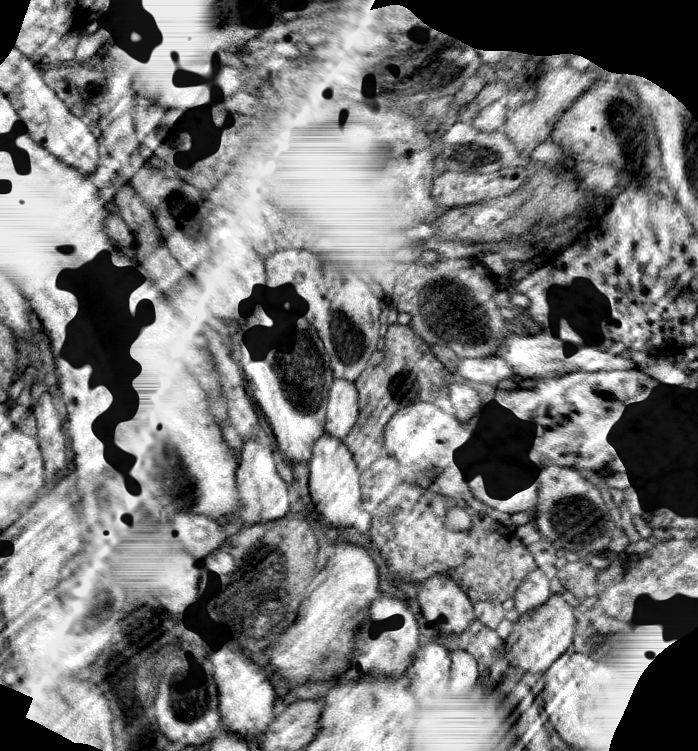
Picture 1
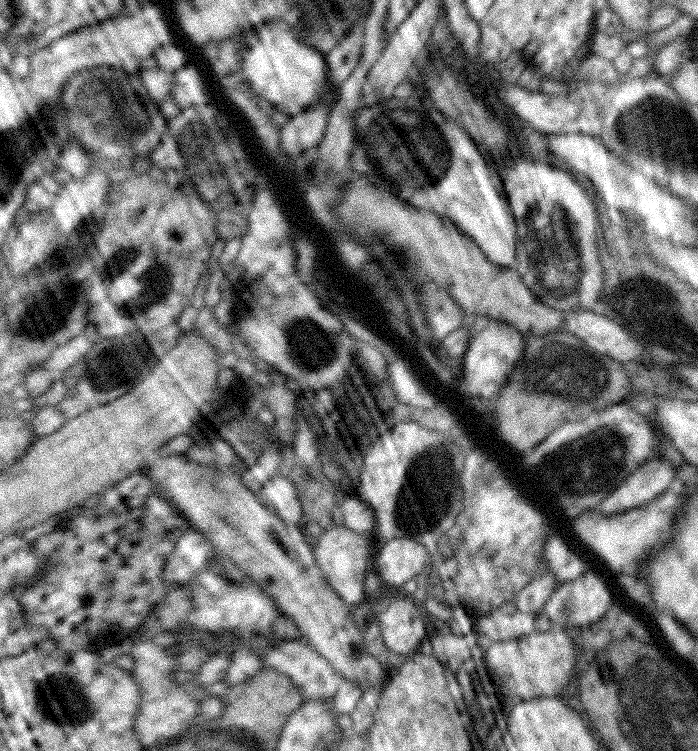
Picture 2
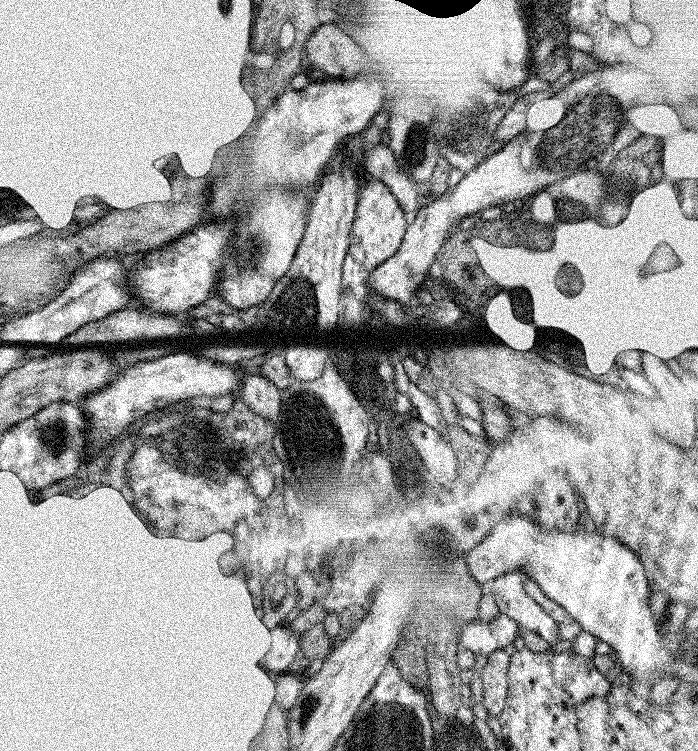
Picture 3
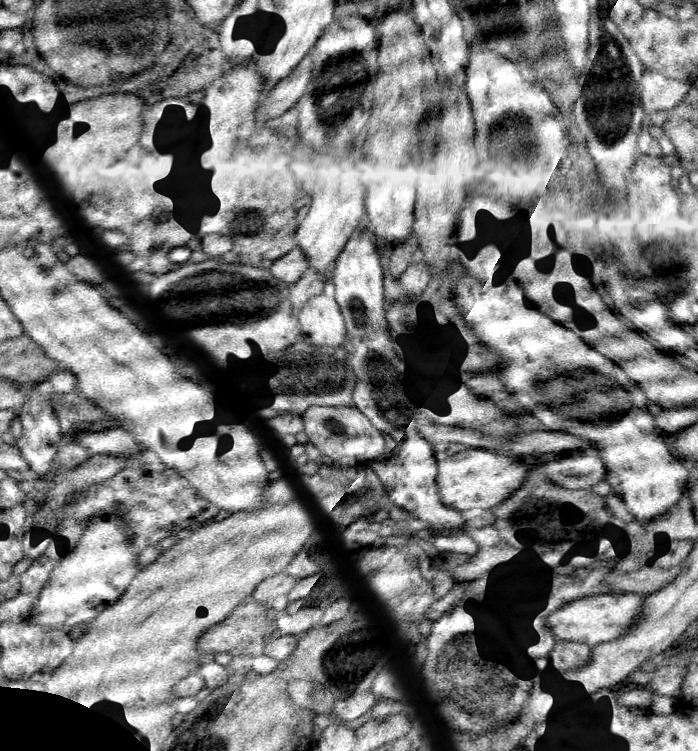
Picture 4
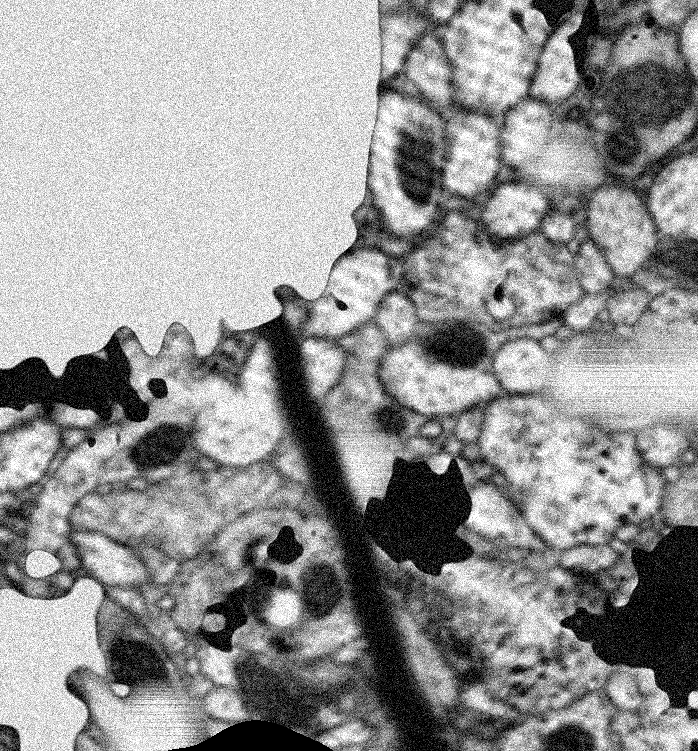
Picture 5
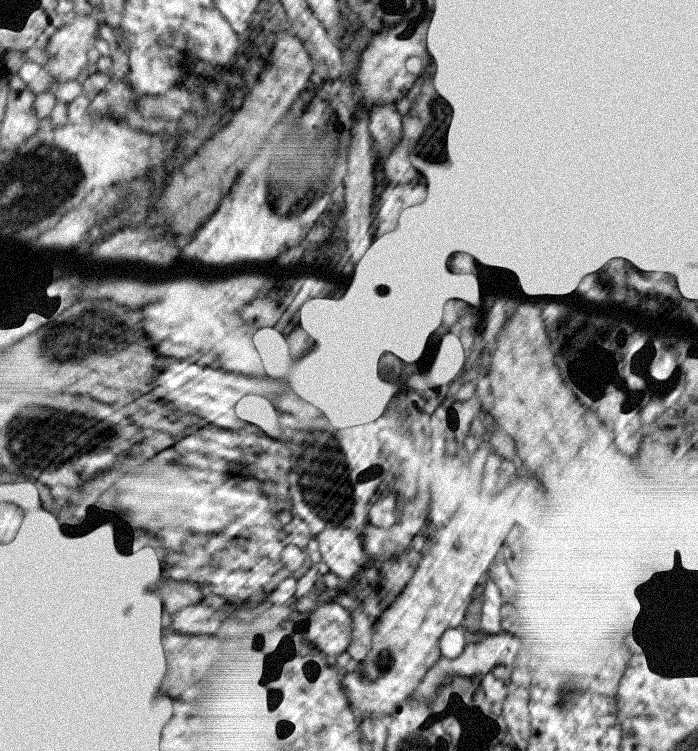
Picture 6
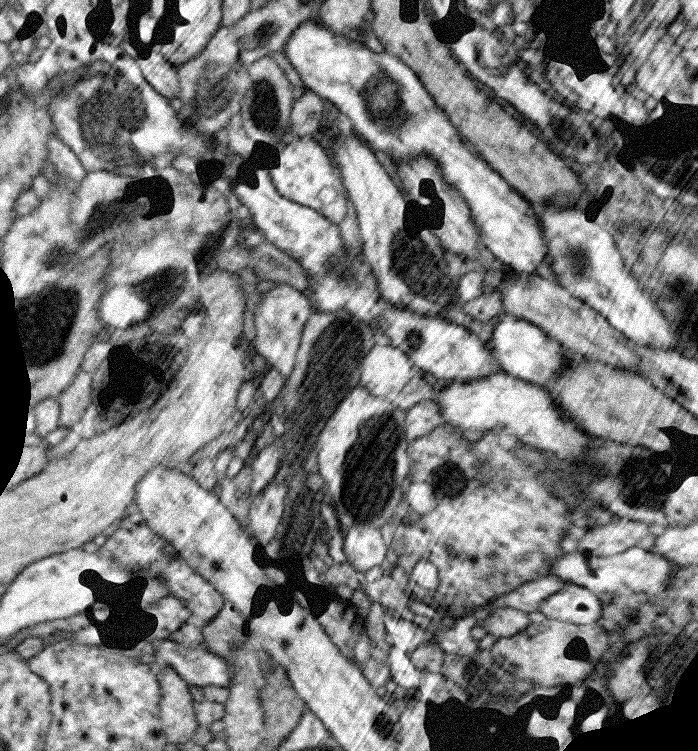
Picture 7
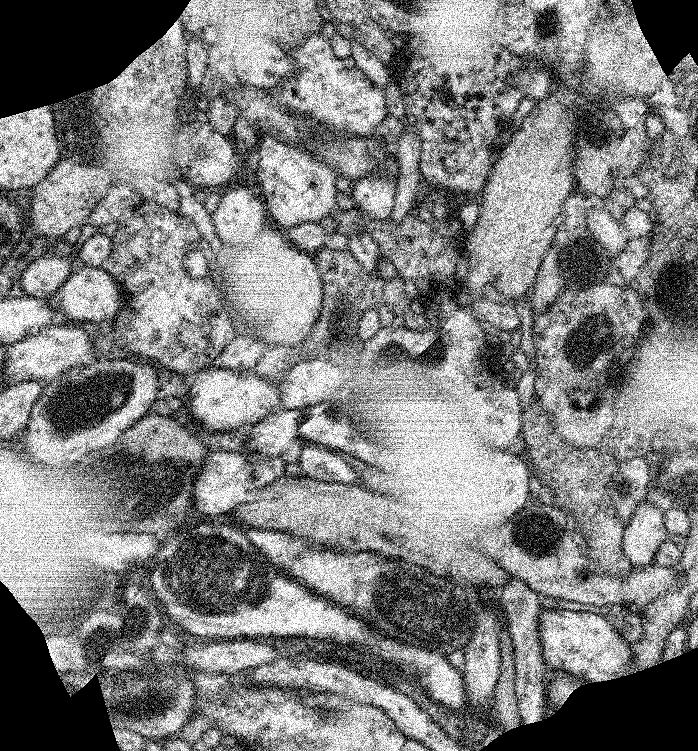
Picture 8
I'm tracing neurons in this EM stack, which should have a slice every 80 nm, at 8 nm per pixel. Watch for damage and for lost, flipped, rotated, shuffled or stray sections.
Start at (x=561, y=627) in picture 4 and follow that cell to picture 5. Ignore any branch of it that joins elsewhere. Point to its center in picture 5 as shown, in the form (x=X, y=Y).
(x=113, y=562)

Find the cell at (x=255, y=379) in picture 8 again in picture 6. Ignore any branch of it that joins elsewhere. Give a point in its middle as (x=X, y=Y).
(x=211, y=394)

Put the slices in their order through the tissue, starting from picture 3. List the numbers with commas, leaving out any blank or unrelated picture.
3, 7, 4, 6, 2, 8, 5, 1

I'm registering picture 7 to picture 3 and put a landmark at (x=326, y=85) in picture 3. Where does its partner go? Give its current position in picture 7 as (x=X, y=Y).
(x=348, y=47)

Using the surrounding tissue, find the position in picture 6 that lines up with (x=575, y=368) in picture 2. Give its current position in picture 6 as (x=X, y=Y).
(x=81, y=336)

